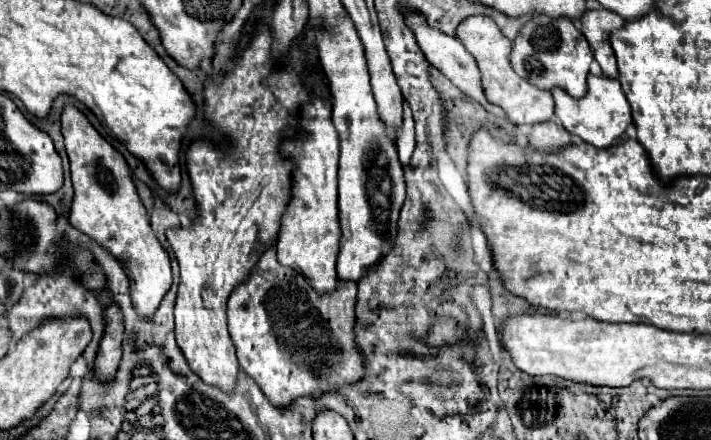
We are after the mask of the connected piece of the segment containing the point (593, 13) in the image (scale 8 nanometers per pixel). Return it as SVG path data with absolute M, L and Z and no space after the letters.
M606 8L586 10L586 16L582 16L582 20L580 20L580 28L594 50L594 58L600 64L602 74L608 78L618 76L616 56L612 52L608 36L614 28L620 28L622 24L624 24L624 20L616 12L610 12Z

